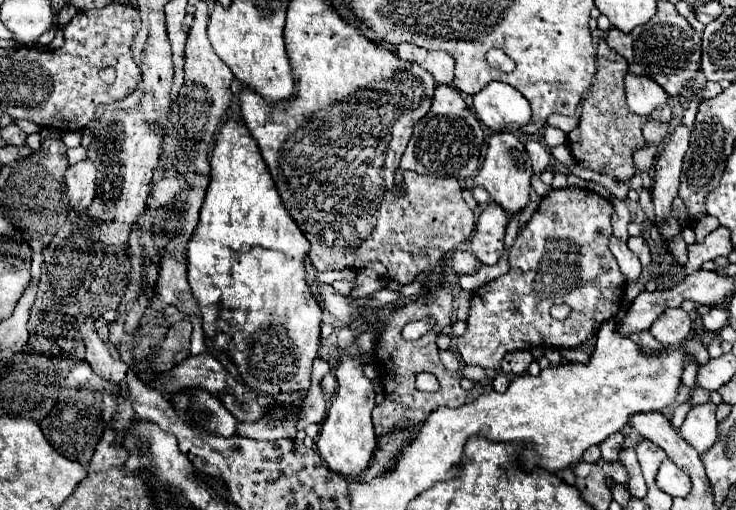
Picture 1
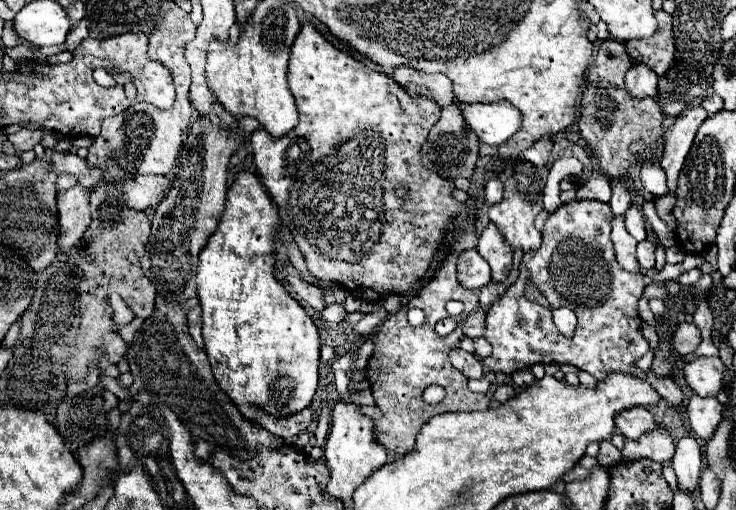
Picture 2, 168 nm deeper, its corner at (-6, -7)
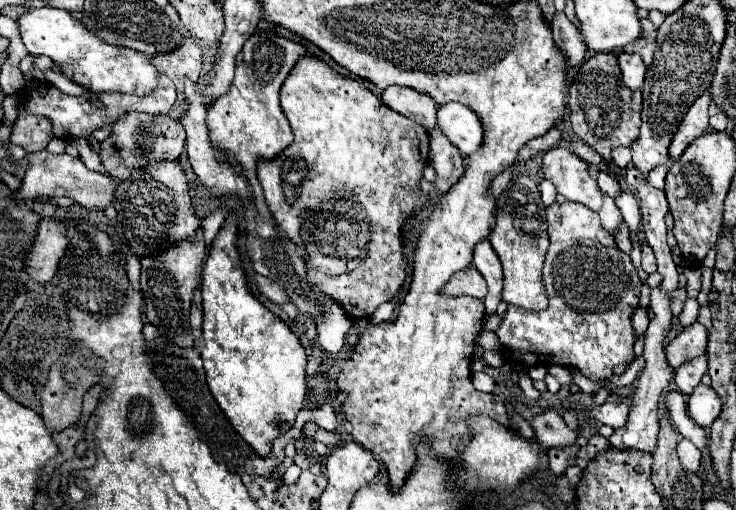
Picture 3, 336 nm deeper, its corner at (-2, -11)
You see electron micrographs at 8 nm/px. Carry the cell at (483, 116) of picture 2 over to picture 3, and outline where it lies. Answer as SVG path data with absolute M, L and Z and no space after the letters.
M457 102L439 106L437 128L459 148L459 152L463 152L463 156L475 152L483 142L483 126L479 118L467 106Z

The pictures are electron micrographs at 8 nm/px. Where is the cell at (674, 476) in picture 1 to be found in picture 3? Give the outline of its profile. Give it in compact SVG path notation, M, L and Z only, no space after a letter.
M683 438L677 446L677 454L679 454L679 460L683 464L685 470L691 470L691 472L697 472L699 470L699 464L701 464L701 452L695 448L695 444L687 438Z

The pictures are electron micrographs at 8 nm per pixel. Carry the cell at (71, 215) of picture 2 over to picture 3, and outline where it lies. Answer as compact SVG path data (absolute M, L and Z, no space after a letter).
M45 218L39 222L37 238L27 254L25 272L31 280L47 284L53 280L59 260L67 250L69 238L65 236L65 226L55 218Z

